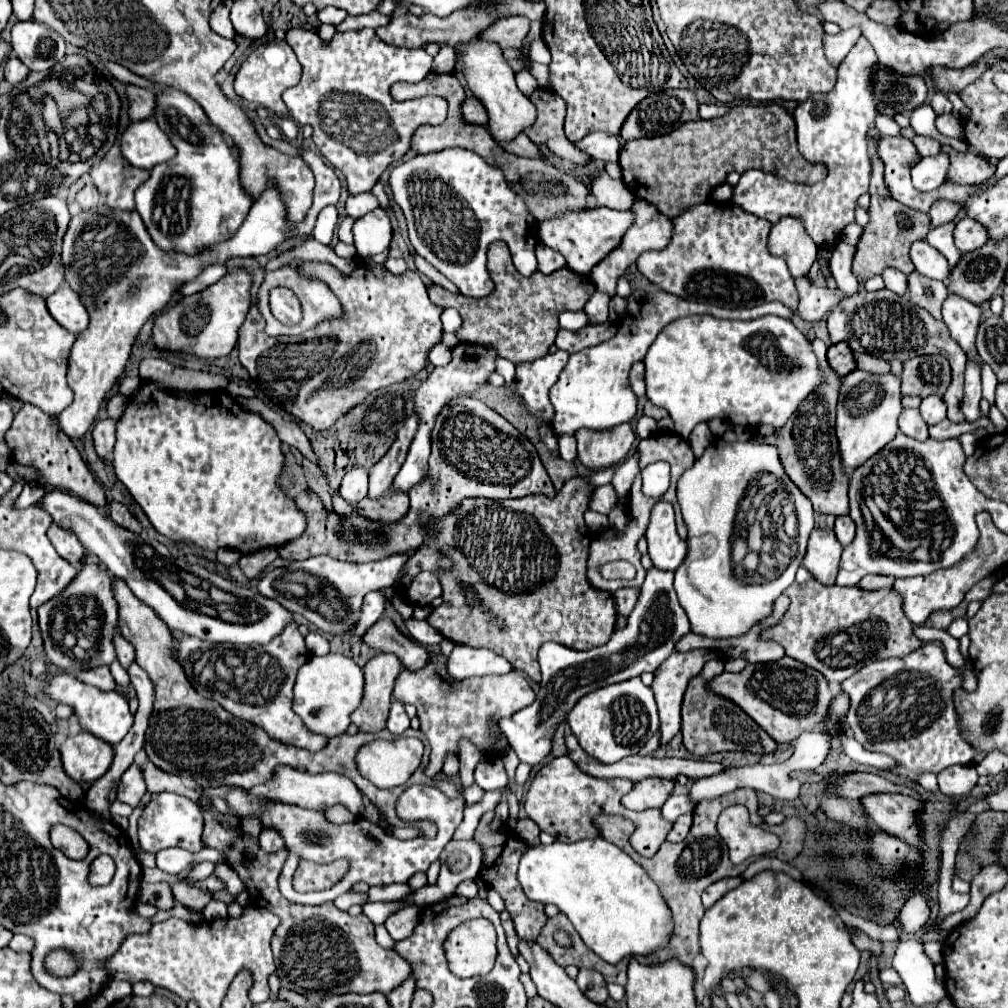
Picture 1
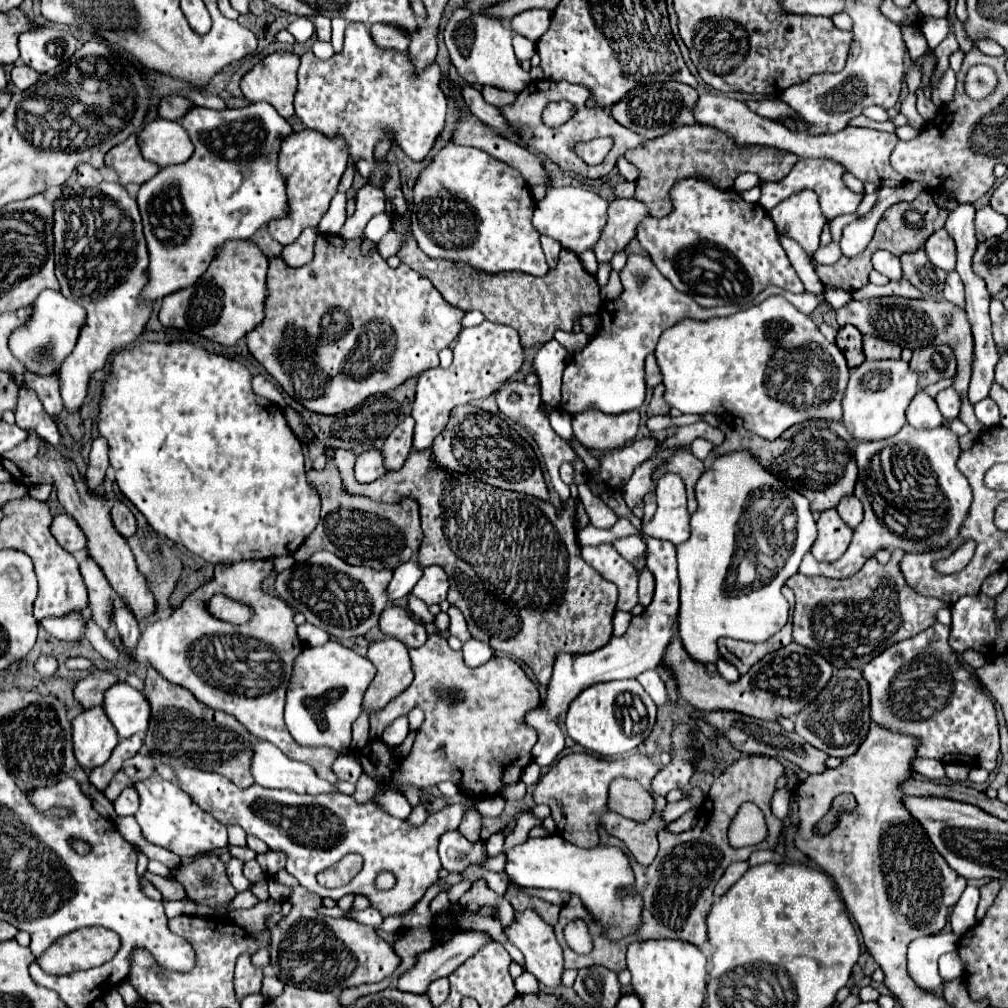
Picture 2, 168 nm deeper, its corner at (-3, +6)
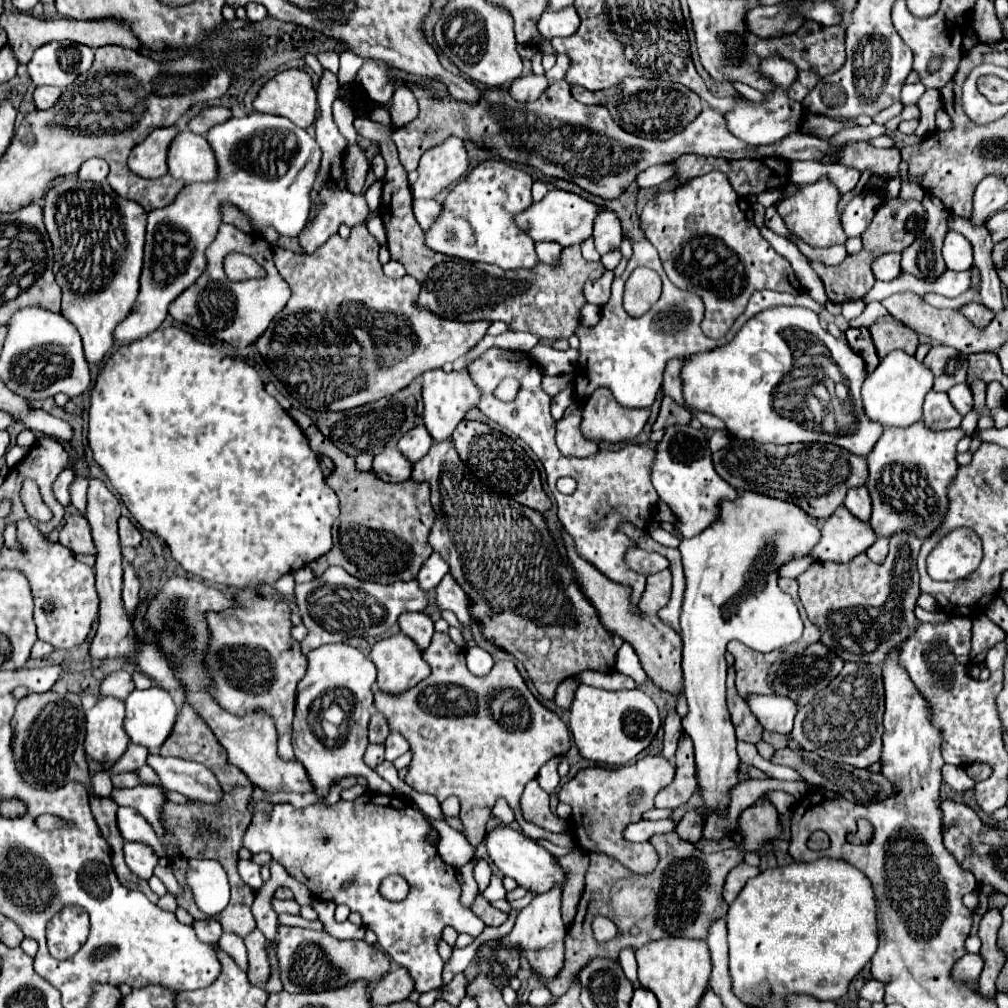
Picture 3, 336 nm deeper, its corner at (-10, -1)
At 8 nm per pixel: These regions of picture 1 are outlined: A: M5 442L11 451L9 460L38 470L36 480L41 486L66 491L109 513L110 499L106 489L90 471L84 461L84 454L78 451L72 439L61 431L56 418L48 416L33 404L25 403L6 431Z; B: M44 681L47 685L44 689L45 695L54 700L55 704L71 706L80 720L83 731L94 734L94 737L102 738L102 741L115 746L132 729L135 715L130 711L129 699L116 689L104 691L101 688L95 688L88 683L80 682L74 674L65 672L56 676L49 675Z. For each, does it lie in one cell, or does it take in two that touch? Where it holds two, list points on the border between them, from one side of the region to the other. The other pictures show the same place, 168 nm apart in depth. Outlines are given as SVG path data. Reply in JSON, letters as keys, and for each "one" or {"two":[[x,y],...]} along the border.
{"A":"one","B":"one"}

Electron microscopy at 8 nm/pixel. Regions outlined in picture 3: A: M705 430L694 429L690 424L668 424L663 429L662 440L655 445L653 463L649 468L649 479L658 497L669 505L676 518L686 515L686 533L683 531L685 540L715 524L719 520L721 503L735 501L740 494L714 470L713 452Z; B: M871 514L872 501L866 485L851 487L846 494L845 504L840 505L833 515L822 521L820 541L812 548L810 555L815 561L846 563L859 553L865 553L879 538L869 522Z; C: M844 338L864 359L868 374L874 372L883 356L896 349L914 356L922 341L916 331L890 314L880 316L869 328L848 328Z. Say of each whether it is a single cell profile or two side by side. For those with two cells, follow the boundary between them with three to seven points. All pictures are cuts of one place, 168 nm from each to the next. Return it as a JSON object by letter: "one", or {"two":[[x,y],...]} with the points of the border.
{"A":"one","B":{"two":[[845,504],[854,515],[868,522]]},"C":{"two":[[869,328],[870,336],[880,360]]}}

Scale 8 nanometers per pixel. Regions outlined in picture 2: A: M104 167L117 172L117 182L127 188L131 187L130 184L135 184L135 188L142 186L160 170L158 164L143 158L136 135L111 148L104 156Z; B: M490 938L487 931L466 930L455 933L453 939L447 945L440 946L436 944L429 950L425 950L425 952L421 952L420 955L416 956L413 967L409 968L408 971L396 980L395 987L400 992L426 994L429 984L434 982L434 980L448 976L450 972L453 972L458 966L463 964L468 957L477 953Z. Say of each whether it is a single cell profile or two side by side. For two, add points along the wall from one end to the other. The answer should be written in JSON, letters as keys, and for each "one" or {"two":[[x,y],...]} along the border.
{"A":"one","B":"one"}

